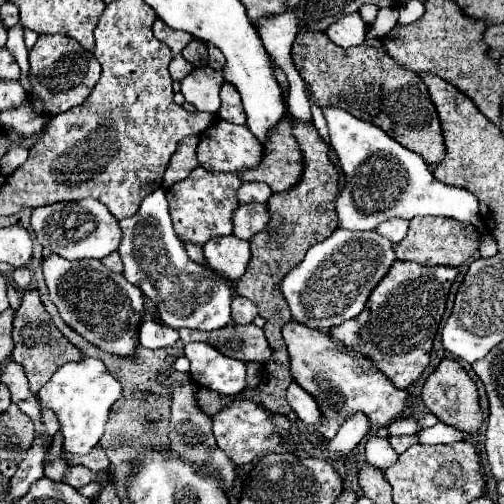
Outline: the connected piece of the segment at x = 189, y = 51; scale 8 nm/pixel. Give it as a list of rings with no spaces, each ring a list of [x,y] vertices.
[[[192,40],[192,42],[184,48],[182,56],[184,56],[192,66],[196,66],[196,68],[198,68],[198,66],[206,66],[206,62],[208,62],[206,44],[200,42],[200,40]]]

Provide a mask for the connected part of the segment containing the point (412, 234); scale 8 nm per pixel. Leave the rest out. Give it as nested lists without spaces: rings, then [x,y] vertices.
[[[424,216],[424,218],[412,218],[410,230],[406,238],[394,246],[398,260],[410,260],[426,266],[460,266],[468,262],[472,256],[476,256],[480,246],[480,234],[474,226],[452,220],[452,218],[440,218],[440,216]]]

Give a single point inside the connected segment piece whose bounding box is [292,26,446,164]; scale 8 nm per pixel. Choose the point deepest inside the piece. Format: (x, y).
(388, 95)

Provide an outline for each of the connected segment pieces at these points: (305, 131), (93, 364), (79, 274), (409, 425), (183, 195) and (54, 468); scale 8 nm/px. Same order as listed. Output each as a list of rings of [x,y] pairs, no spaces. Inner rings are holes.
[[[290,118],[290,122],[294,126],[294,136],[300,144],[300,150],[304,152],[306,170],[304,170],[302,182],[296,184],[296,188],[292,188],[288,192],[272,194],[270,200],[266,202],[270,222],[268,222],[266,230],[262,230],[260,234],[250,238],[252,258],[246,268],[246,274],[236,284],[236,294],[252,300],[258,306],[258,314],[266,320],[264,332],[266,332],[266,340],[272,348],[272,356],[262,366],[264,374],[260,376],[260,384],[256,388],[246,388],[244,392],[240,392],[236,396],[226,396],[220,392],[212,392],[208,388],[200,388],[196,394],[196,402],[200,404],[200,408],[208,416],[214,416],[224,406],[228,406],[232,400],[252,400],[256,404],[262,404],[270,412],[278,412],[278,414],[288,414],[292,410],[286,402],[286,388],[290,386],[292,376],[290,376],[290,366],[288,366],[288,350],[282,340],[282,326],[292,320],[292,314],[290,314],[288,304],[280,292],[280,282],[294,266],[298,266],[304,260],[306,252],[314,244],[326,240],[338,228],[338,216],[336,216],[334,204],[340,194],[340,188],[338,188],[340,176],[338,176],[336,166],[328,158],[328,144],[318,136],[316,128],[312,124],[304,126],[294,118]]]
[[[82,358],[80,362],[68,362],[60,366],[38,392],[40,404],[48,406],[58,416],[62,450],[66,454],[76,456],[88,454],[98,444],[104,432],[104,424],[108,420],[108,412],[118,398],[120,398],[120,382],[114,380],[104,368],[104,364],[96,358]]]
[[[52,254],[42,262],[44,280],[50,300],[58,308],[62,320],[92,346],[120,356],[132,358],[138,346],[138,330],[144,320],[144,294],[122,274],[108,270],[100,260],[66,260]]]
[[[400,418],[392,426],[388,426],[390,436],[404,436],[404,434],[414,434],[420,432],[420,426],[416,424],[414,418]]]
[[[198,166],[186,180],[176,182],[172,188],[168,188],[166,196],[170,202],[170,216],[176,234],[184,242],[190,240],[196,244],[204,244],[216,236],[232,234],[232,212],[238,206],[236,188],[240,184],[242,182],[236,174],[214,174]]]
[[[48,458],[48,478],[50,478],[50,480],[60,482],[62,476],[64,476],[64,472],[66,472],[66,468],[68,468],[66,462],[62,462],[62,464],[54,464],[52,458]]]

